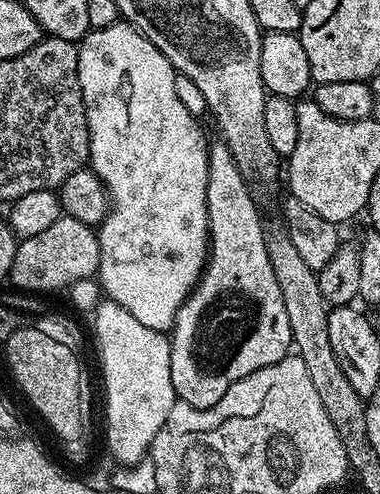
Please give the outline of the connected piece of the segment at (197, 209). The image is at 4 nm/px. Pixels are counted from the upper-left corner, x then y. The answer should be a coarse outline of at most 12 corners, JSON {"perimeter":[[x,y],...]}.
{"perimeter":[[125,21],[78,46],[101,293],[163,332],[210,248],[208,141]]}

